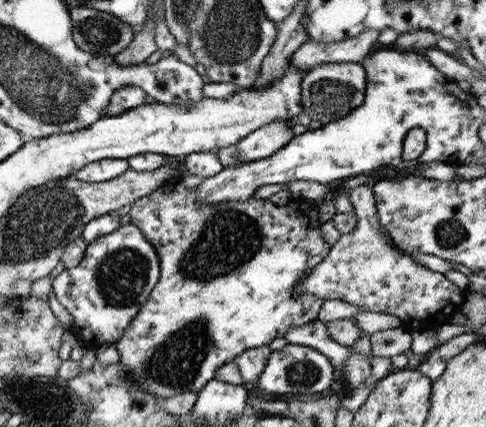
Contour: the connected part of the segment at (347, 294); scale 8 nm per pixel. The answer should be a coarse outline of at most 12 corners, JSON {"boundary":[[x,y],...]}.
{"boundary":[[372,190],[293,287],[438,329],[467,291],[385,243]]}

